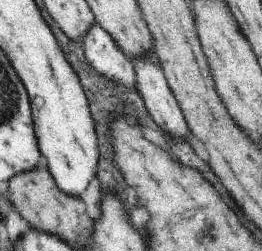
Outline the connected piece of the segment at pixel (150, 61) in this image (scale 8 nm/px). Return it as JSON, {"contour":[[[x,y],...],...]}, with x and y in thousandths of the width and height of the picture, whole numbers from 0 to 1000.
{"contour":[[[565,203],[508,251],[519,355],[534,363],[565,450],[656,546],[702,546],[718,506],[687,450],[695,434],[626,307],[595,219]]]}

